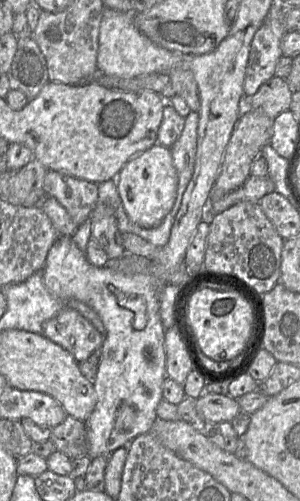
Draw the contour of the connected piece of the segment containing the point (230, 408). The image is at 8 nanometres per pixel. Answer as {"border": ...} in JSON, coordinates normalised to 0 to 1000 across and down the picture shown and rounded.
{"border":[[[690,782],[653,796],[653,814],[677,842],[770,842],[803,822],[787,796]]]}

